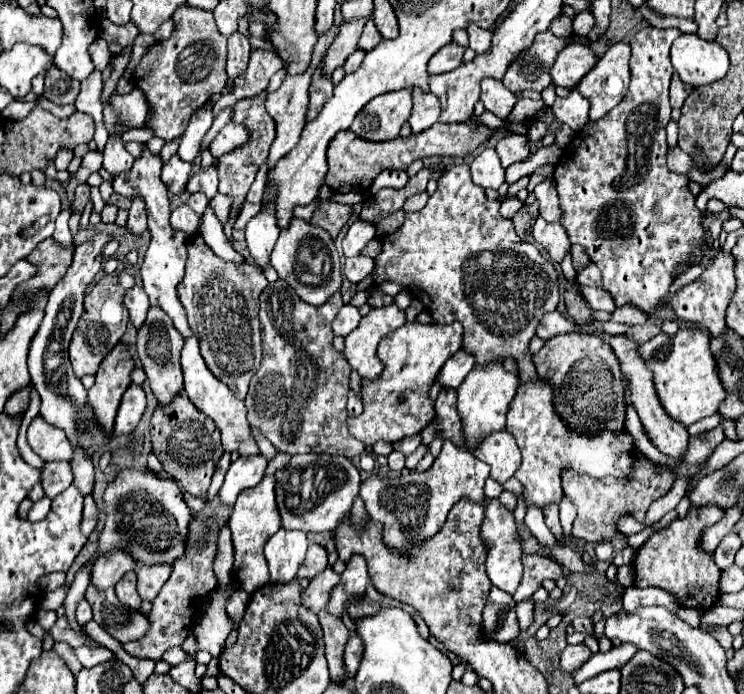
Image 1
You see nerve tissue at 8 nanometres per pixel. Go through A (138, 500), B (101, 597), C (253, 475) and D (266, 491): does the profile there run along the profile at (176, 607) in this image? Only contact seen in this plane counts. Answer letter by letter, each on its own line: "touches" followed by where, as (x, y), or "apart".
A: touches (185, 538)
B: touches (143, 633)
C: touches (222, 502)
D: touches (230, 515)

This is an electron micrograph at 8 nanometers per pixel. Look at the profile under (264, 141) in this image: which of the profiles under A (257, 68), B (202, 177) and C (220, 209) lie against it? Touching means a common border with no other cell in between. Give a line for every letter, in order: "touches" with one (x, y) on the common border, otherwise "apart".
A: touches (248, 97)
B: touches (217, 178)
C: touches (229, 196)

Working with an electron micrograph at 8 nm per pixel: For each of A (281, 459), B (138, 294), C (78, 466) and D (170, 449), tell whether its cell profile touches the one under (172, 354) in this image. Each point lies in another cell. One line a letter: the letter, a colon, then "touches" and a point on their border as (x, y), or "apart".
A: apart
B: touches (145, 319)
C: apart
D: touches (172, 401)

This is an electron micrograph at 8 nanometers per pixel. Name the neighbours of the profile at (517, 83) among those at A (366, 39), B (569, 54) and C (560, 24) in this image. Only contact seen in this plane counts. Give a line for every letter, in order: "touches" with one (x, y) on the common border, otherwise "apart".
A: apart
B: touches (555, 59)
C: touches (558, 36)

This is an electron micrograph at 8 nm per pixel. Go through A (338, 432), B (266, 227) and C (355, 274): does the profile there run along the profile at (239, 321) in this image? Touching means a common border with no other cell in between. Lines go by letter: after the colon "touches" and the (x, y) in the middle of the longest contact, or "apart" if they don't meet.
A: touches (258, 366)
B: touches (259, 267)
C: apart

